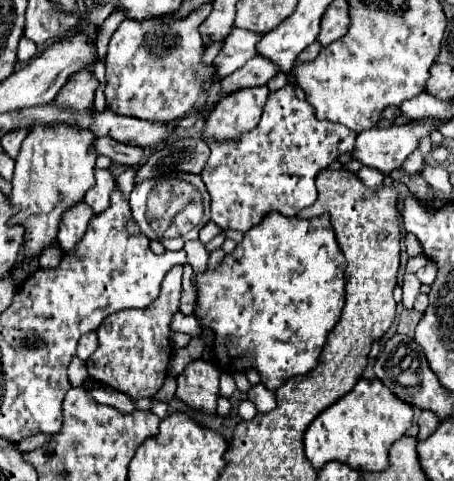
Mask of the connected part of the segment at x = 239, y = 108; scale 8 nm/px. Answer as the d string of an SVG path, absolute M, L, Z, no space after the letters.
M255 86L245 90L235 90L233 94L225 94L203 128L203 140L229 140L235 138L253 126L257 126L269 88Z

